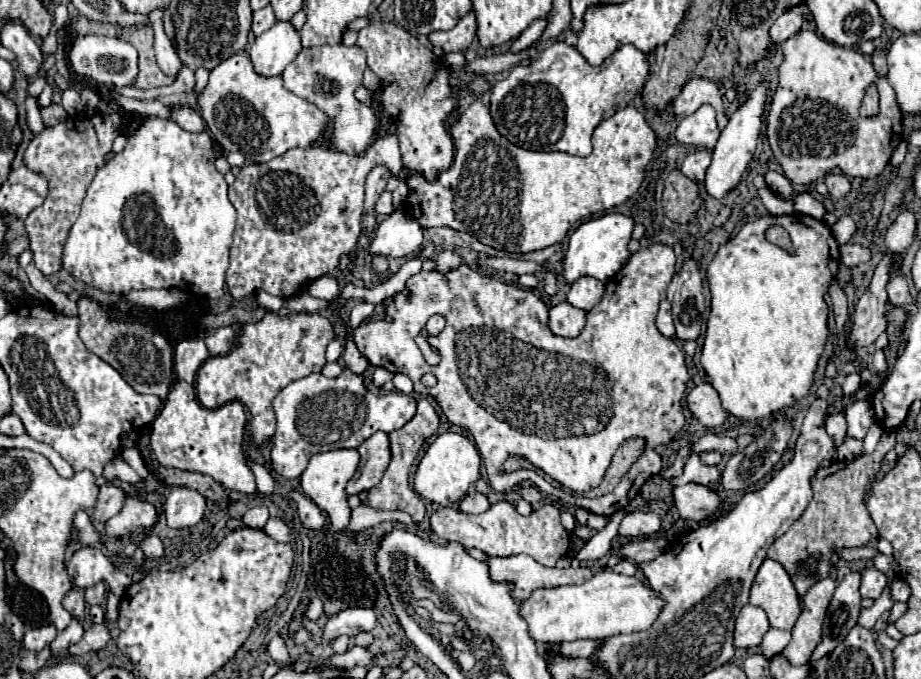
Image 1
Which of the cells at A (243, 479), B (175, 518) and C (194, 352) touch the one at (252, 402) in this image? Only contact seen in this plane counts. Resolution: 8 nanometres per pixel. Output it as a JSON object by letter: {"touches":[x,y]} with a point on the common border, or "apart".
{"A":{"touches":[217,406]},"B":"apart","C":{"touches":[199,368]}}

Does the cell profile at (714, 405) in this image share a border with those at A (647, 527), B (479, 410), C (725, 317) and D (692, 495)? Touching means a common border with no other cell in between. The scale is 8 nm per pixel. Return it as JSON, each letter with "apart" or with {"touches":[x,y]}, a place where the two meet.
{"A":"apart","B":{"touches":[685,397]},"C":{"touches":[718,396]},"D":"apart"}

